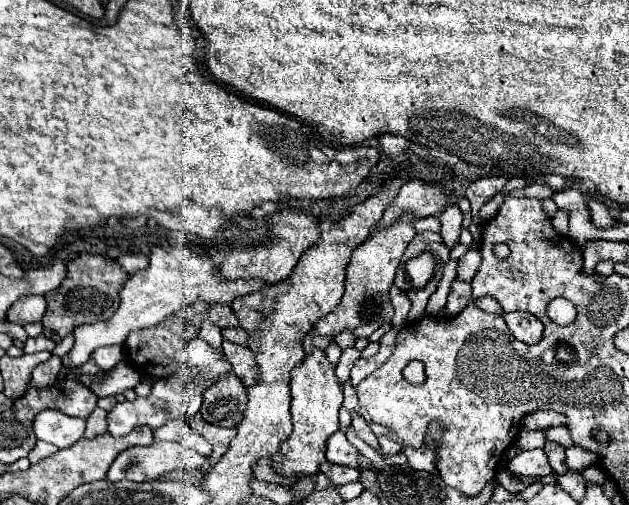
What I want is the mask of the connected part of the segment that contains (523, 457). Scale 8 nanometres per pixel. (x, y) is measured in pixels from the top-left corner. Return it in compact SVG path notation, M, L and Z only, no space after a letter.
M544 449L520 451L514 459L510 459L504 465L504 469L510 471L512 475L522 475L522 477L544 477L552 473L552 467L548 463Z

